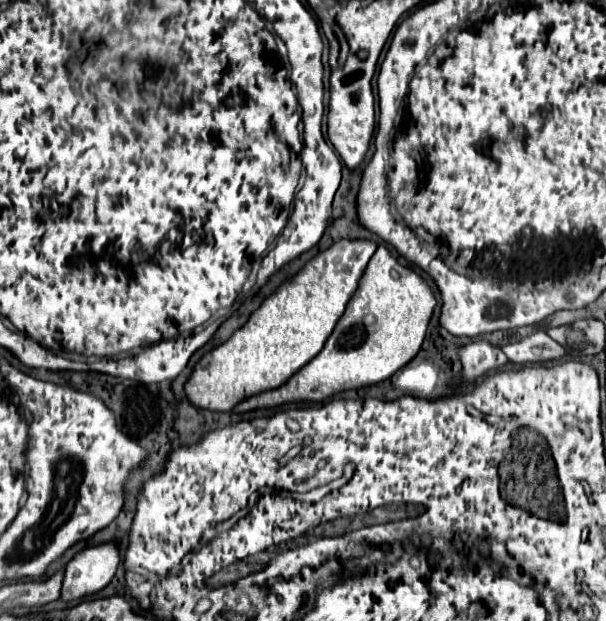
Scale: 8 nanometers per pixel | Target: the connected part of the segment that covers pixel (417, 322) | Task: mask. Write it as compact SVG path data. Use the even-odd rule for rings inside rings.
M379 245L359 281L355 297L349 299L345 313L337 321L321 353L279 389L253 395L241 401L233 411L247 413L257 407L269 409L293 401L317 403L335 393L361 389L389 379L421 349L435 303L435 295L427 283L415 271L399 265L385 245Z

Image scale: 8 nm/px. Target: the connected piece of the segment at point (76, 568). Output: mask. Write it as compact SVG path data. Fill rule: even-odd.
M115 541L85 547L65 567L61 597L71 601L99 593L113 579L119 563L121 553Z

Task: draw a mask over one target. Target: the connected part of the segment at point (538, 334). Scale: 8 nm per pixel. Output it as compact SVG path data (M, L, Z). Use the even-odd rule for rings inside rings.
M535 331L535 333L527 335L525 339L521 339L519 343L507 343L501 349L509 357L509 361L517 363L517 365L553 361L553 359L561 359L567 353L545 331Z

